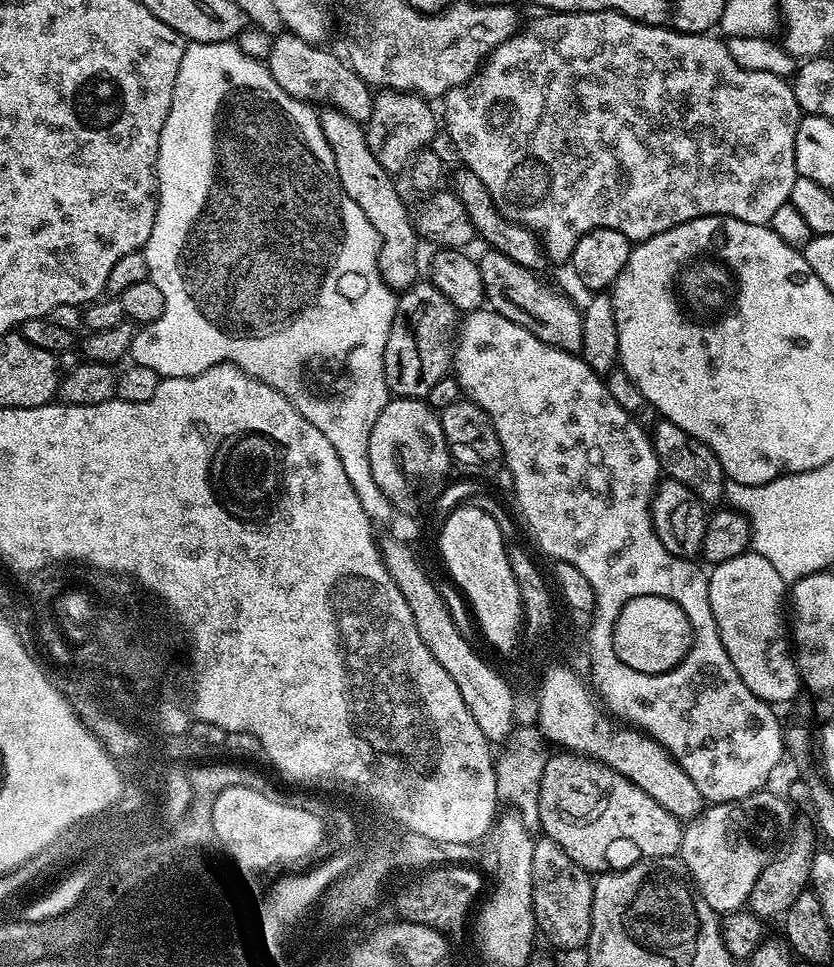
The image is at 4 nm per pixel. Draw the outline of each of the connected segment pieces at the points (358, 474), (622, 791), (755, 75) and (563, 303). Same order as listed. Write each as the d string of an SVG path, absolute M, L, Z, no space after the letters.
M189 43L182 54L182 66L178 66L170 114L166 118L166 126L162 126L156 183L158 199L154 230L150 230L150 238L142 253L148 264L150 279L158 286L158 290L162 290L164 309L158 319L152 324L143 325L133 335L131 359L137 364L150 367L160 378L193 376L215 364L236 364L256 380L269 384L289 400L294 410L298 410L298 414L306 418L306 422L318 426L318 430L326 434L326 439L330 446L334 446L342 462L342 470L346 470L346 478L350 478L350 486L354 486L354 494L358 494L362 510L366 510L368 519L373 522L390 519L394 515L394 509L382 490L378 490L378 482L374 482L368 447L370 430L374 428L378 414L382 414L390 399L384 377L384 351L386 338L390 338L390 326L394 322L398 296L380 276L380 235L374 230L374 226L370 226L370 218L362 214L362 206L358 206L358 202L350 198L346 190L342 190L342 182L334 166L334 154L322 134L317 109L311 103L295 100L293 96L286 94L286 90L282 90L282 86L274 82L268 72L267 63L242 54L242 50L235 43Z
M552 754L547 757L541 778L540 827L543 835L558 842L558 846L562 846L565 854L574 858L578 866L582 866L590 874L607 874L641 862L660 862L665 859L663 856L675 857L679 853L684 833L681 821L662 806L658 806L654 798L629 784L617 772L601 770L568 754L556 755L560 756Z
M611 10L606 12L549 11L547 14L540 15L544 16L538 17L528 29L525 27L523 30L517 31L515 36L509 36L497 48L492 49L471 80L467 80L466 83L459 84L456 88L449 90L447 96L443 97L442 100L442 104L444 104L444 116L442 112L442 120L443 123L444 120L448 123L445 124L446 131L450 134L450 138L454 142L463 167L474 170L474 174L478 174L478 178L482 178L482 186L486 186L486 190L490 190L490 198L494 198L494 206L503 216L507 217L508 220L514 220L519 224L524 224L531 232L536 233L540 237L540 243L544 245L544 251L549 261L571 261L572 251L578 242L578 238L582 238L582 234L586 234L595 228L617 228L622 234L626 234L628 240L639 242L649 240L652 236L662 234L679 224L685 224L688 220L697 220L700 216L733 216L739 220L746 220L751 224L768 224L772 219L772 215L778 211L778 206L789 203L790 190L794 190L794 182L798 175L795 166L795 134L799 128L802 113L798 102L794 98L794 90L792 89L791 83L785 77L779 76L776 73L763 72L762 70L744 69L731 56L727 43L723 39L720 39L721 41L715 40L712 34L677 32L663 26L642 24L639 20L631 20L629 16L623 16L620 12L613 12Z
M496 248L484 250L478 256L482 286L487 307L499 316L505 316L518 326L522 326L534 338L546 342L552 348L561 348L564 352L579 353L582 346L581 309L568 296L555 292L537 273L526 266L518 266L514 258L502 254Z

